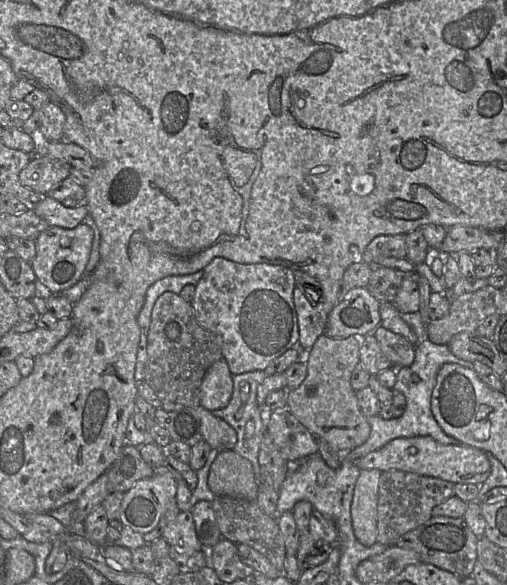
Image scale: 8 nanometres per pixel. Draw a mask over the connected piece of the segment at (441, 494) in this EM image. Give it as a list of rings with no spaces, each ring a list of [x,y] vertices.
[[[401,470],[383,471],[378,491],[377,542],[391,547],[407,532],[417,528],[432,517],[435,506],[454,494],[454,483]]]

